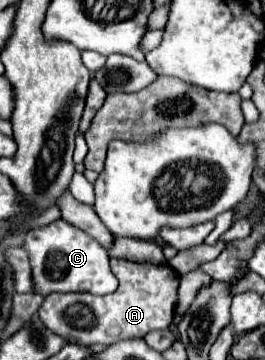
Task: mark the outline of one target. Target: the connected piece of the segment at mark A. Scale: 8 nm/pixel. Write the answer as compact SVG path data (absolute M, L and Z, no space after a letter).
M110 258L111 270L120 280L114 294L92 296L88 292L82 294L50 294L40 306L40 320L44 328L50 332L70 338L76 344L116 344L120 340L144 338L152 330L166 330L174 318L176 294L180 276L166 264L140 264Z

